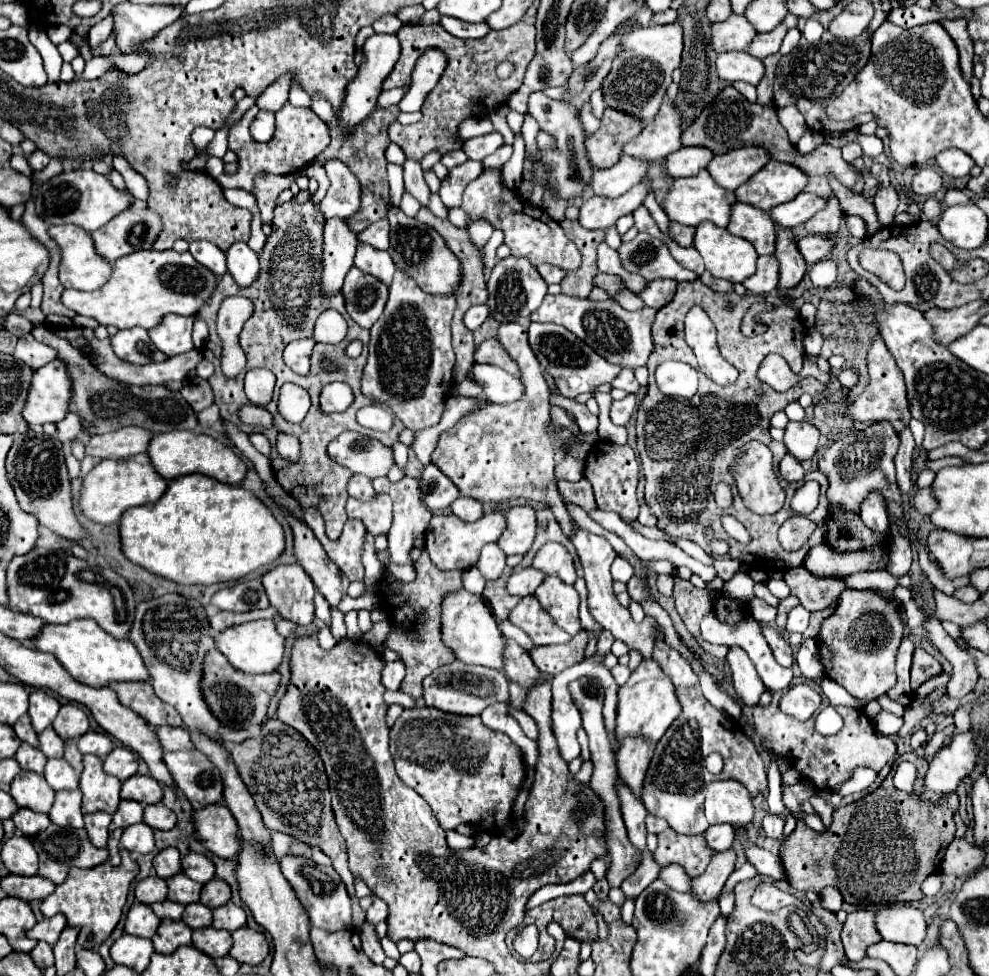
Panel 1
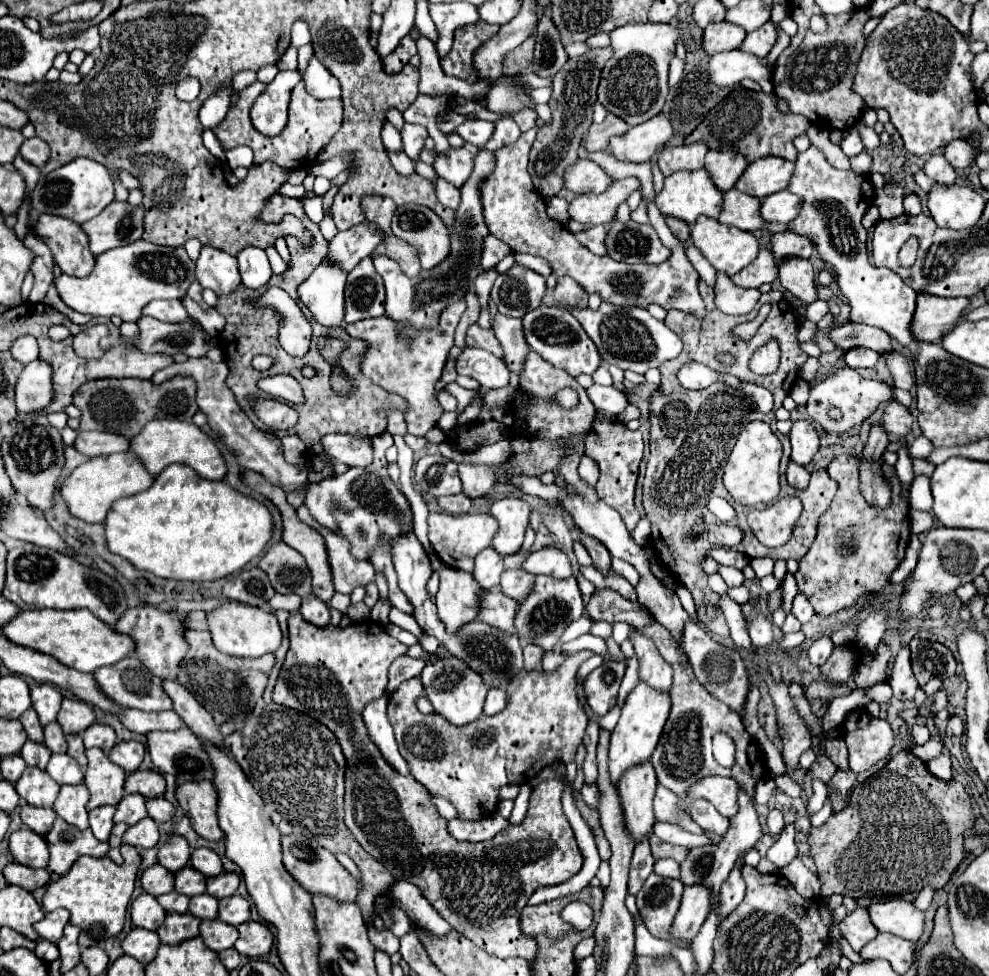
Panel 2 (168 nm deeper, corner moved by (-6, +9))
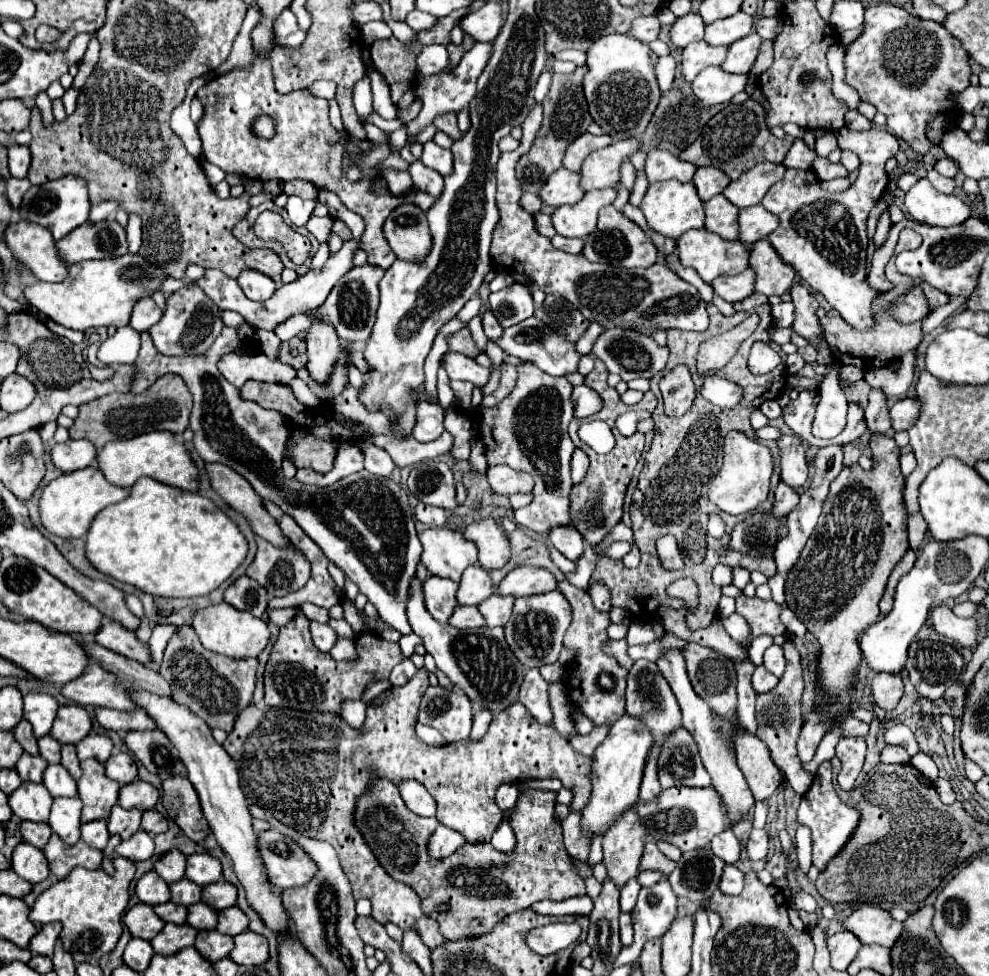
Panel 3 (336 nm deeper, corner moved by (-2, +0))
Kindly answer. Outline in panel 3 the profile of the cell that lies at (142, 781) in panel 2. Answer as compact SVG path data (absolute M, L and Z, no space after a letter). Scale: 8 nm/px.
M141 779L131 781L129 785L121 787L121 793L119 793L119 805L123 809L135 807L139 811L147 811L155 807L157 799L159 799L159 791L151 783L145 783Z

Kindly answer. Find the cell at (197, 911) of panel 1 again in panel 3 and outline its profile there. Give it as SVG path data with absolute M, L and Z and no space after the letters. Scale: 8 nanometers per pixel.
M195 903L187 909L187 923L195 929L215 929L217 927L217 911L209 909L205 903Z

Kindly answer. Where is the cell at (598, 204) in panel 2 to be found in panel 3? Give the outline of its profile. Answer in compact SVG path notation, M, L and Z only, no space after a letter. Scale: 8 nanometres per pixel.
M617 189L587 191L575 205L563 205L551 215L553 227L563 237L587 237L597 225L597 213L617 199Z

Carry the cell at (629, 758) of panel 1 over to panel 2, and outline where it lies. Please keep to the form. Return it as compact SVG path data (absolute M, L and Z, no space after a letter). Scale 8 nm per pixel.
M651 762L641 768L631 768L617 786L617 794L623 810L623 824L629 830L635 844L653 832L653 792L657 786L655 770Z

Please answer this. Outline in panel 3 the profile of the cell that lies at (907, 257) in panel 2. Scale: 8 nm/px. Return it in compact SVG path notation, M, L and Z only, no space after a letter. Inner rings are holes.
M903 229L901 231L901 237L899 237L899 243L895 247L893 257L887 263L885 267L886 277L893 283L894 287L881 293L877 299L873 301L873 315L877 317L877 323L873 329L869 331L857 331L853 327L849 327L839 315L837 317L829 317L825 315L820 319L820 324L824 332L825 340L827 341L833 356L837 357L837 361L841 365L855 365L859 369L869 369L869 367L885 367L887 363L891 363L893 359L901 359L905 353L913 351L919 347L919 343L923 341L923 323L921 321L915 321L911 325L905 325L905 323L899 323L891 313L887 313L887 308L898 297L906 294L913 286L919 286L919 289L925 293L927 301L929 301L929 307L931 309L937 309L937 307L943 307L949 303L949 297L937 289L933 289L931 285L923 283L920 279L911 278L901 274L895 265L896 256L905 251L905 249L917 249L921 245L921 235L911 231L911 229ZM833 348L836 348L833 351Z

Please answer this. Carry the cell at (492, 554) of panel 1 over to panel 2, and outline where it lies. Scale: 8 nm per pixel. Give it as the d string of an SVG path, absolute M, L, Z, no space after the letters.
M485 548L483 552L477 554L473 578L483 590L495 588L499 584L501 572L503 572L503 558L497 552L493 552L491 548Z

